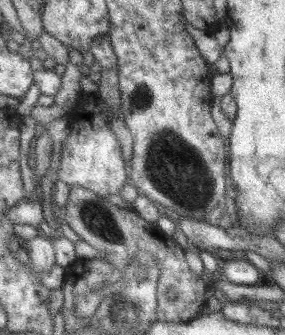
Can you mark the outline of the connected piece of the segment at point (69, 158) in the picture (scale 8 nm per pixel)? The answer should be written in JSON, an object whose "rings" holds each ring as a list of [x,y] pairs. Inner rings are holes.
{"rings":[[[100,93],[83,95],[80,102],[82,119],[88,119],[94,127],[94,133],[72,133],[63,145],[62,165],[58,171],[59,179],[71,186],[82,186],[108,197],[110,194],[120,194],[122,188],[130,183],[130,176],[126,171],[126,161],[122,155],[122,145],[112,129],[114,118],[122,119],[120,111],[112,110]]]}

